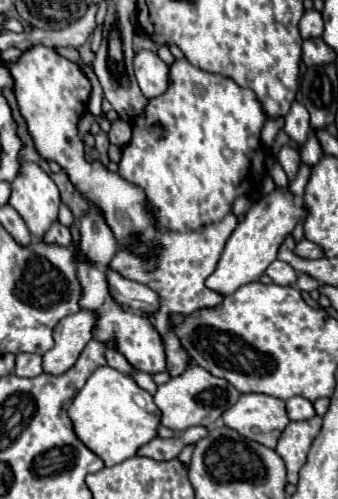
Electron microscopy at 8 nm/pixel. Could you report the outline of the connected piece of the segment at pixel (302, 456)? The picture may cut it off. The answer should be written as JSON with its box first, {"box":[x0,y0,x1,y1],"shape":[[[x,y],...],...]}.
{"box":[275,417,321,483],"shape":[[[311,417],[307,421],[291,421],[287,429],[279,435],[275,451],[281,455],[287,467],[287,481],[297,483],[297,473],[305,465],[307,451],[311,447],[311,441],[317,437],[321,425],[321,417]]]}

